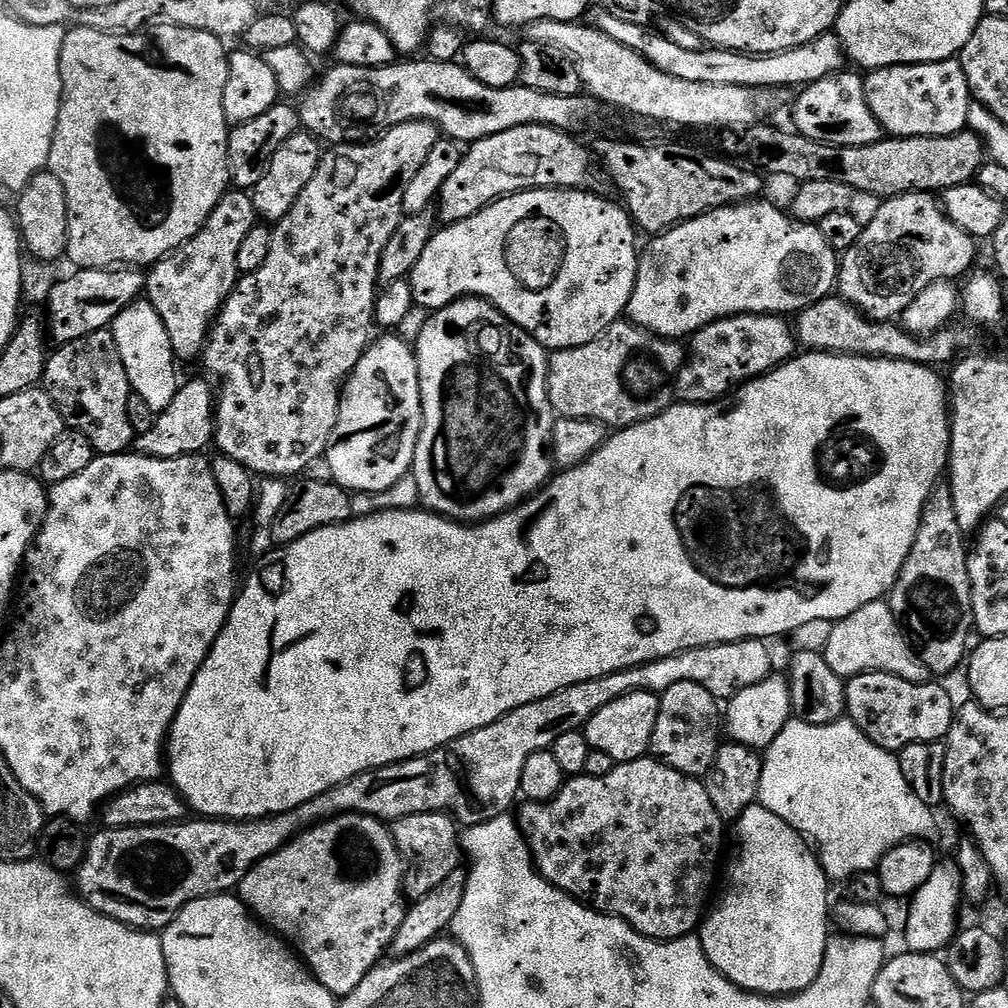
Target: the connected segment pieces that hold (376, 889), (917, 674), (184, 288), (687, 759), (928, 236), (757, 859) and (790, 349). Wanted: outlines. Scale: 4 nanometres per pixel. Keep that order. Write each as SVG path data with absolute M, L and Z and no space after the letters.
M343 812L340 816L333 816L331 820L321 820L320 823L303 829L300 835L295 836L286 846L282 846L277 852L266 858L262 858L262 862L255 864L244 876L238 889L238 895L248 905L248 911L257 921L263 922L273 933L279 934L285 941L296 940L295 947L308 971L315 976L316 981L322 986L326 986L326 990L330 990L333 996L343 998L352 993L354 986L358 986L358 982L362 982L362 978L366 978L366 974L370 974L372 969L385 959L386 953L391 949L392 939L394 934L398 934L398 926L402 926L406 911L405 875L406 865L402 850L394 842L391 827L385 821L376 820L373 816L361 816L358 812Z
M881 598L862 606L862 610L854 610L854 614L835 621L831 628L832 633L822 647L822 654L830 670L841 678L861 676L867 672L885 672L915 684L923 684L929 679L928 667L920 661L917 649L910 643L887 599Z
M229 190L218 202L218 206L214 206L210 218L206 218L202 230L198 230L194 238L151 265L146 276L146 299L152 303L154 310L158 310L158 318L162 318L162 326L166 326L170 334L170 346L177 361L192 360L195 356L197 359L203 353L216 315L222 310L228 295L236 289L236 282L242 275L238 270L238 249L242 247L246 234L250 234L250 230L257 227L257 224L258 217L251 195L244 190Z
M677 682L670 690L659 693L659 698L651 755L683 776L707 776L722 743L722 708L716 696L706 686L698 686L698 682Z
M933 193L891 196L881 203L874 222L864 225L858 242L843 253L838 264L839 295L873 320L895 321L926 286L939 280L956 282L960 275L971 273L976 244L969 232L950 219Z
M757 802L750 805L734 822L734 828L736 849L728 864L728 885L716 909L714 904L698 929L702 950L731 984L737 984L739 988L758 996L790 996L794 992L806 990L822 970L830 939L828 876L820 865L820 858L813 845L763 804Z
M747 312L741 316L727 316L710 322L704 328L699 328L690 337L690 351L687 353L684 367L676 373L675 399L685 404L713 404L716 400L722 400L729 395L733 386L755 380L758 376L765 376L767 372L772 372L780 365L788 363L793 356L797 355L798 341L793 325L789 321L787 324L784 320L787 319L780 314Z

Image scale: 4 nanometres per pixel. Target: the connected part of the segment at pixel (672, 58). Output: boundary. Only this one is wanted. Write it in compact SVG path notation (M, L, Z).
M597 7L591 16L591 27L614 38L614 42L622 42L622 46L630 46L630 50L642 54L646 62L658 66L662 74L674 74L674 78L682 78L682 82L707 82L714 86L746 86L773 90L796 87L799 89L835 72L843 72L846 68L846 53L835 31L824 32L802 46L794 46L790 50L781 52L771 52L767 56L761 52L731 52L729 48L711 46L687 48L684 44L675 44L674 41L651 32L653 30L651 27L626 22L602 7Z

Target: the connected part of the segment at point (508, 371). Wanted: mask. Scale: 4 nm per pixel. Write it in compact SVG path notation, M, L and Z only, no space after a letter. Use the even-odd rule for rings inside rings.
M465 298L462 300L455 300L450 306L446 306L442 310L431 313L427 317L429 320L425 322L420 328L420 333L414 339L414 351L416 354L416 365L418 366L418 378L420 379L420 401L422 402L422 426L420 427L420 437L416 443L414 450L414 458L412 459L412 470L410 473L410 480L416 483L416 492L420 495L420 500L425 509L430 512L435 512L437 516L447 516L449 520L455 520L462 524L479 524L486 520L491 520L493 516L501 516L503 512L510 512L517 504L524 503L525 500L536 495L554 475L554 465L550 459L550 441L552 438L552 426L554 423L554 413L552 411L552 404L548 400L548 357L549 353L541 346L541 344L534 339L525 328L519 328L518 325L513 324L511 320L506 319L505 316L499 312L494 305L489 304L487 300L479 298Z

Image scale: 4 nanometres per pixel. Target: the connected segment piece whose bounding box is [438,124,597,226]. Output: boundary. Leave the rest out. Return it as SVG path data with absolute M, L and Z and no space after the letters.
M531 124L514 126L514 130L502 130L502 134L475 140L467 145L462 162L458 162L458 170L454 170L446 186L442 186L438 197L439 223L447 226L462 222L503 196L513 196L516 192L535 192L537 188L591 189L597 165L593 153L589 149L588 153L576 138L550 126Z

